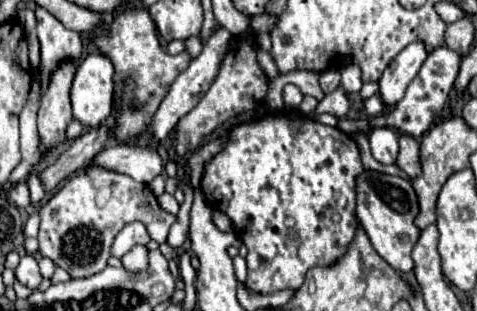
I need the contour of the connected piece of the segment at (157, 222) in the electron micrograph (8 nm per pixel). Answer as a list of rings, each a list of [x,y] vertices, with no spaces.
[[[89,168],[73,174],[61,190],[39,210],[39,252],[65,268],[71,278],[85,278],[101,272],[107,266],[109,248],[115,234],[129,222],[139,220],[147,226],[149,236],[163,244],[177,216],[165,212],[147,184],[101,168]]]

